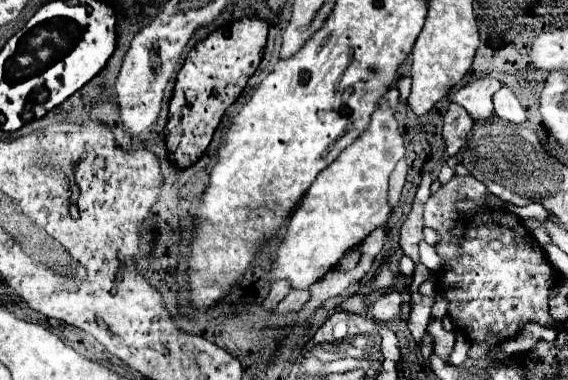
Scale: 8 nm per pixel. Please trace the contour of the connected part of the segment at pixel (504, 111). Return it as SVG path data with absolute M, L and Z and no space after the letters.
M503 85L493 95L493 113L501 119L511 121L511 123L523 123L527 119L525 109L519 105L517 97L511 93L511 89L507 85Z

